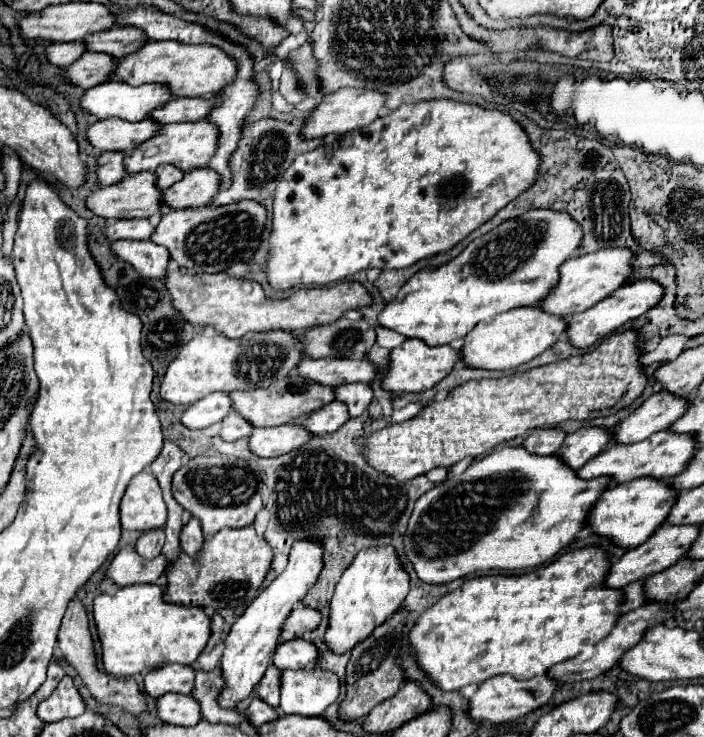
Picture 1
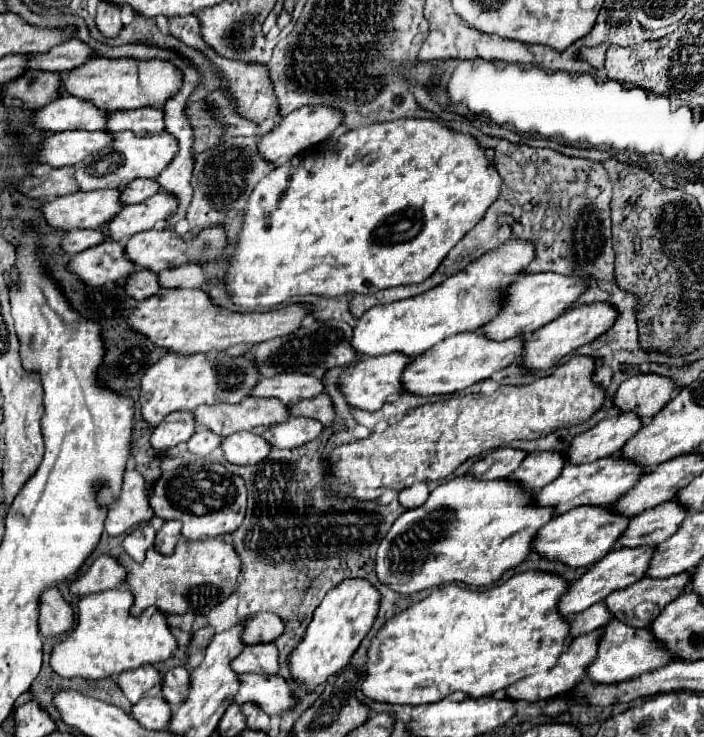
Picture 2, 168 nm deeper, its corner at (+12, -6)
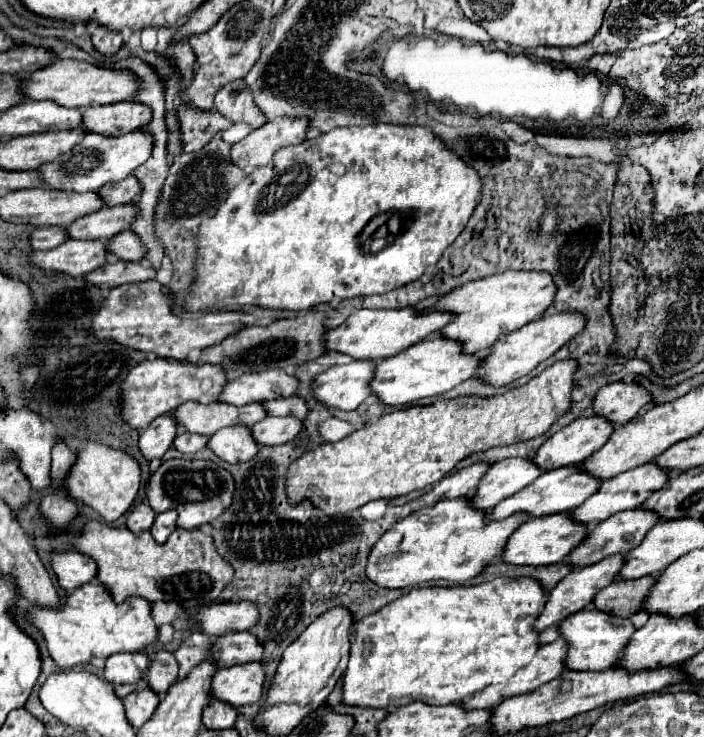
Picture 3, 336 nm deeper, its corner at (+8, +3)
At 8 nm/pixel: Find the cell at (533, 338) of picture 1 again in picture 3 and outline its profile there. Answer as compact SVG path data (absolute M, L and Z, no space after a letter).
M444 336L426 338L420 344L406 348L404 352L382 360L376 368L372 392L390 406L410 406L428 396L442 396L444 392L456 388L464 380L478 374L484 358L478 354L466 354L458 340Z

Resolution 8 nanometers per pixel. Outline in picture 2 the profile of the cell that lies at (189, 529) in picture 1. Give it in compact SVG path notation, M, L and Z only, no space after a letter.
M166 521L162 529L156 533L154 549L160 551L162 555L172 555L174 545L180 541L180 529L182 529L180 521Z

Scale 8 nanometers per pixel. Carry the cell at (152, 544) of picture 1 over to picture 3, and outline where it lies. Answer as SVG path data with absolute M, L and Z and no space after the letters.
M136 504L130 510L126 524L134 536L140 536L146 530L150 530L150 526L154 524L154 518L156 518L156 512L148 504Z

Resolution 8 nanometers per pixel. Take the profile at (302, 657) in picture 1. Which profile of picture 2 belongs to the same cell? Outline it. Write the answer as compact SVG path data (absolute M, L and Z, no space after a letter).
M272 643L246 645L230 665L236 673L278 673L278 649Z

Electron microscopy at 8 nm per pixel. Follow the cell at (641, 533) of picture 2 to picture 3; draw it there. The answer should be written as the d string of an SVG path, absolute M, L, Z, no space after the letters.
M644 508L624 510L616 516L610 516L608 520L590 528L588 538L572 552L572 556L568 556L566 562L572 564L574 568L582 568L582 566L588 566L588 564L596 564L598 560L604 560L606 556L612 556L612 554L618 554L618 552L630 552L632 548L636 548L636 544L640 544L640 540L644 540L644 536L658 522L660 522L660 516L656 516L656 512L648 512Z

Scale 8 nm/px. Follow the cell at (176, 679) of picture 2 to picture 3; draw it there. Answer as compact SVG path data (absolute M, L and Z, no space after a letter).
M160 650L152 658L150 670L144 674L144 682L148 684L150 690L154 690L162 696L176 682L176 678L178 678L178 662L176 662L174 654Z

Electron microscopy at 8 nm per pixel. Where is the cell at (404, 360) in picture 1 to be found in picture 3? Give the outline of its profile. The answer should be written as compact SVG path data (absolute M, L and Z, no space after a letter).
M354 360L328 368L314 380L316 398L332 410L356 410L372 394L368 392L368 380L372 380L376 364L374 360Z

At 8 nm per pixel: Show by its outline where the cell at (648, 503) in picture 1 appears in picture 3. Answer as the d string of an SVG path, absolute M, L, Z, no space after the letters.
M568 512L548 514L548 516L540 516L540 518L528 518L508 538L508 544L506 544L506 550L504 550L502 558L508 564L532 564L532 566L558 564L558 562L564 562L570 556L570 552L586 540L588 532L590 532L588 524L576 522Z

